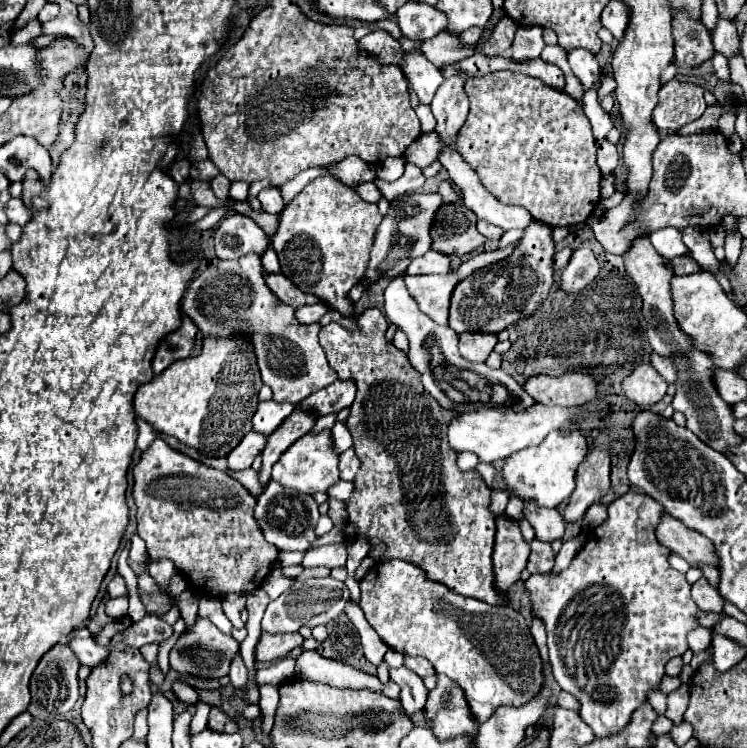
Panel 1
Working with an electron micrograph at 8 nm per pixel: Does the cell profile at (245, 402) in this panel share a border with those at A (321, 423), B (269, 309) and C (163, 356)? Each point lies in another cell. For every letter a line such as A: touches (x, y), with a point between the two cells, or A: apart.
A: apart
B: touches (258, 365)
C: touches (183, 359)

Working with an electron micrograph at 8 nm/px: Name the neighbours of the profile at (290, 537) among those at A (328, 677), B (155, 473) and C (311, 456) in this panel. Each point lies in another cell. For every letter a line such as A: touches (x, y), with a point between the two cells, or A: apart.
A: apart
B: touches (260, 527)
C: touches (290, 487)

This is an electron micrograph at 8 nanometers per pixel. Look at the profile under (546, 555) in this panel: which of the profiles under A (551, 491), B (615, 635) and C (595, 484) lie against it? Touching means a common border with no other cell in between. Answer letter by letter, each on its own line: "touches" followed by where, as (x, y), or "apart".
A: apart
B: touches (541, 573)
C: apart

